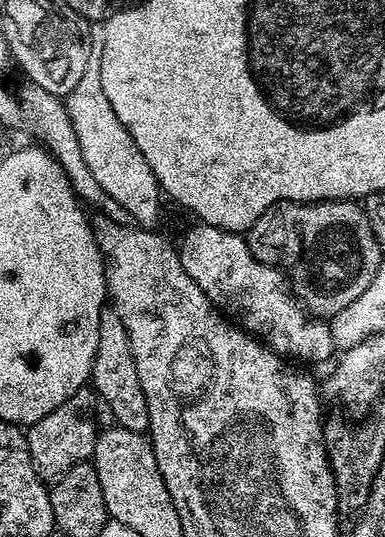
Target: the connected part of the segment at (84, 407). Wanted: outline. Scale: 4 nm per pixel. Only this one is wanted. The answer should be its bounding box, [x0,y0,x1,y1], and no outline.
[26,386,101,482]

